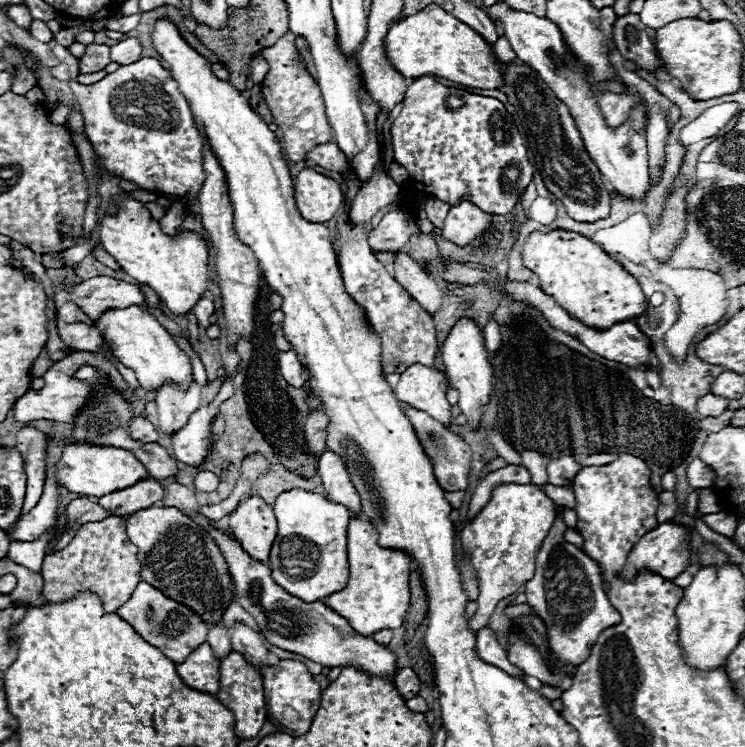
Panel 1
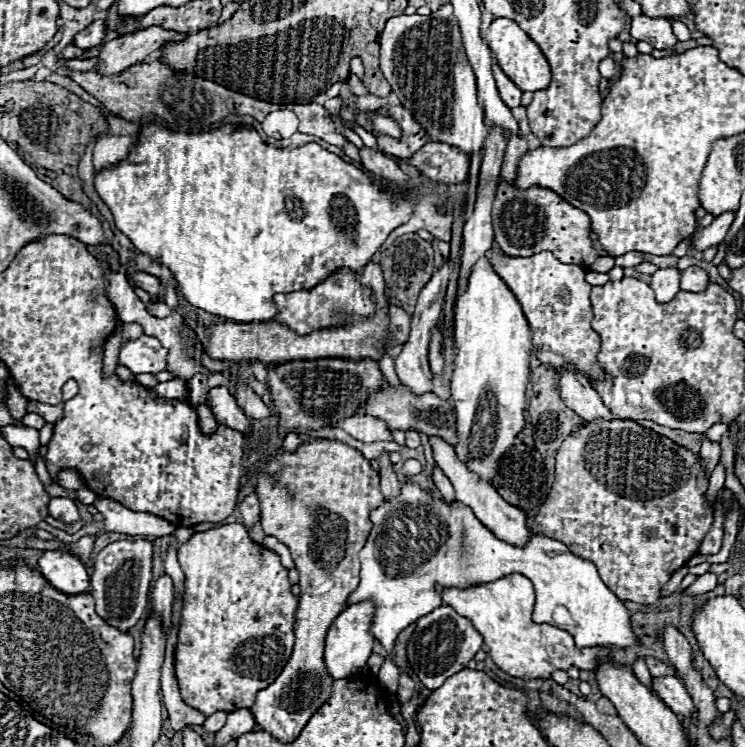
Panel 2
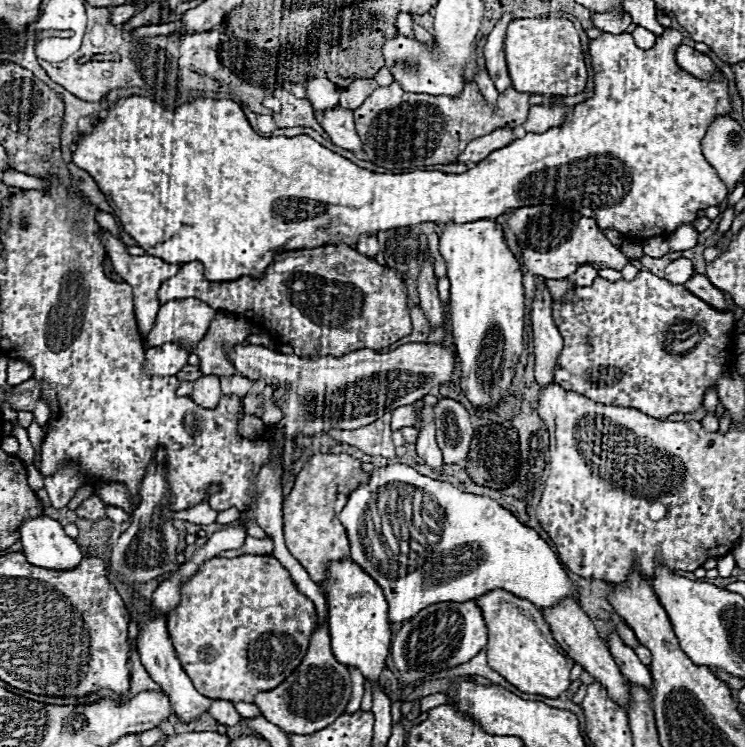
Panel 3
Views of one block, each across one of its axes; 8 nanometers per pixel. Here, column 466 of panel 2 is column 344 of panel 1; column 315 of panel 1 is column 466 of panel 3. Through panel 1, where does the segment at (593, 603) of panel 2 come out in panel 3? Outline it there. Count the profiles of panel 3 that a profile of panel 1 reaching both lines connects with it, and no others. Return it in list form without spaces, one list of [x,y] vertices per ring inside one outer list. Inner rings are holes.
[[[406,464],[374,468],[368,484],[350,492],[340,522],[348,534],[350,558],[386,590],[390,622],[410,620],[430,604],[468,602],[496,588],[530,600],[536,608],[554,606],[568,596],[576,598],[576,590],[550,546],[532,528],[520,524],[512,512],[492,498],[460,492],[450,482],[428,478]]]

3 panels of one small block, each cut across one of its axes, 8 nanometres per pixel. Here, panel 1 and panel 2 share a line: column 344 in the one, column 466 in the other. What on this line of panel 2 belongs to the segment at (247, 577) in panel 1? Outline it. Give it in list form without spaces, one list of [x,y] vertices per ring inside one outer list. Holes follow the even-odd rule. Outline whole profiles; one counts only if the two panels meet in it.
[[[440,606],[416,622],[416,632],[408,642],[406,654],[410,670],[424,682],[428,690],[434,690],[440,688],[444,680],[464,670],[480,648],[482,648],[482,636],[472,628],[470,620],[456,614],[450,606]]]

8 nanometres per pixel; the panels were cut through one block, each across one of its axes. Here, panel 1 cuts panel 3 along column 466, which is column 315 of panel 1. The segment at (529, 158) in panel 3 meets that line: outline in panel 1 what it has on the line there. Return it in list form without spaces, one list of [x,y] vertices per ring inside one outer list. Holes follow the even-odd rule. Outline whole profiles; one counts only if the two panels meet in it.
[[[302,168],[294,176],[294,198],[298,212],[308,222],[328,222],[342,204],[338,182],[312,168]]]

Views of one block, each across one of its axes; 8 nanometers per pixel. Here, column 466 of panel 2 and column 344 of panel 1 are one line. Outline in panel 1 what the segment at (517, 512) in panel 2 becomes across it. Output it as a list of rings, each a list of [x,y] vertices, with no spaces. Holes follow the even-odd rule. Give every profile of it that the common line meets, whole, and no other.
[[[324,452],[318,462],[318,474],[322,478],[322,486],[326,490],[326,498],[330,502],[342,504],[350,510],[352,516],[360,514],[360,496],[350,482],[350,472],[340,464],[338,456],[332,452]]]

